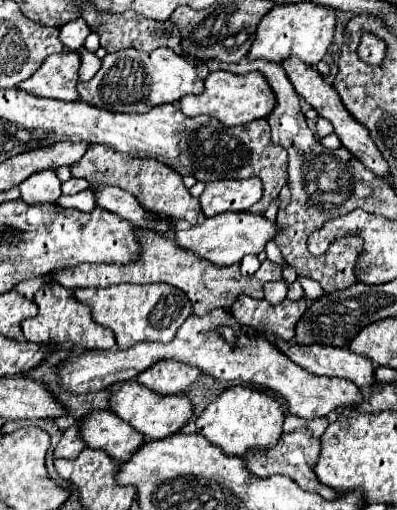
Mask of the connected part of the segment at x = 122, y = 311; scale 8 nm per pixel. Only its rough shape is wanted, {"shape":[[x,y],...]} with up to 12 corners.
{"shape":[[169,284],[79,288],[117,346],[171,342],[193,314]]}

